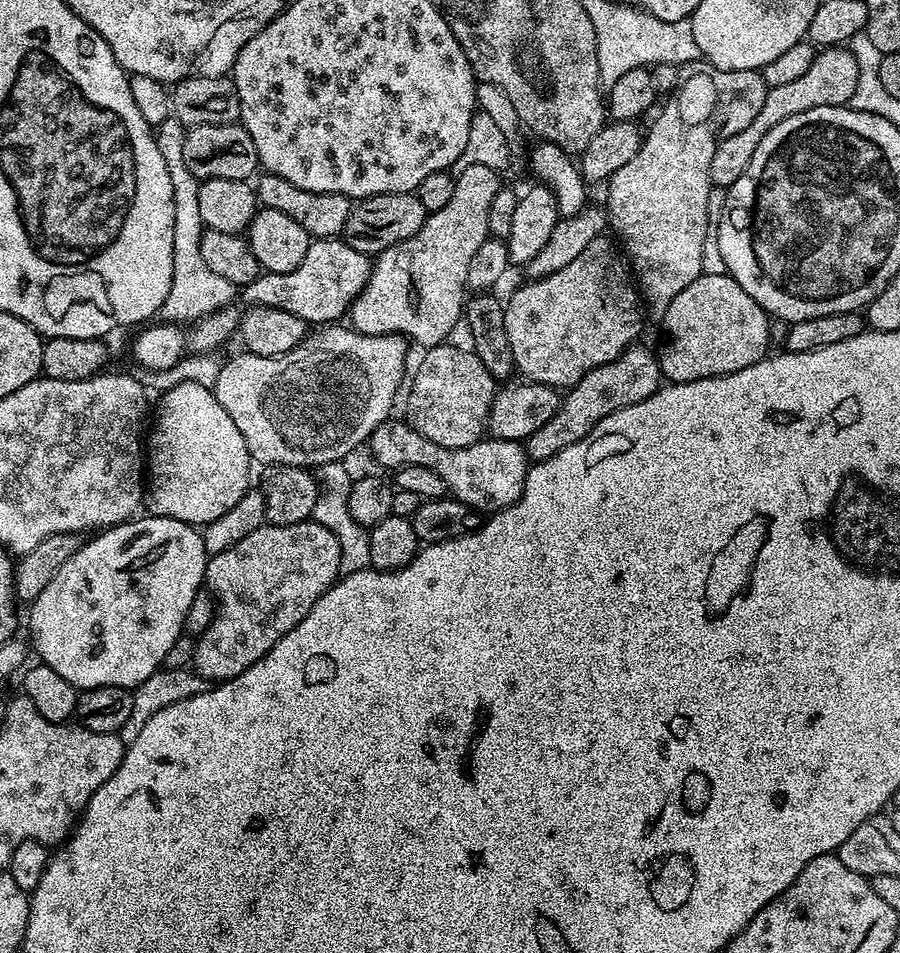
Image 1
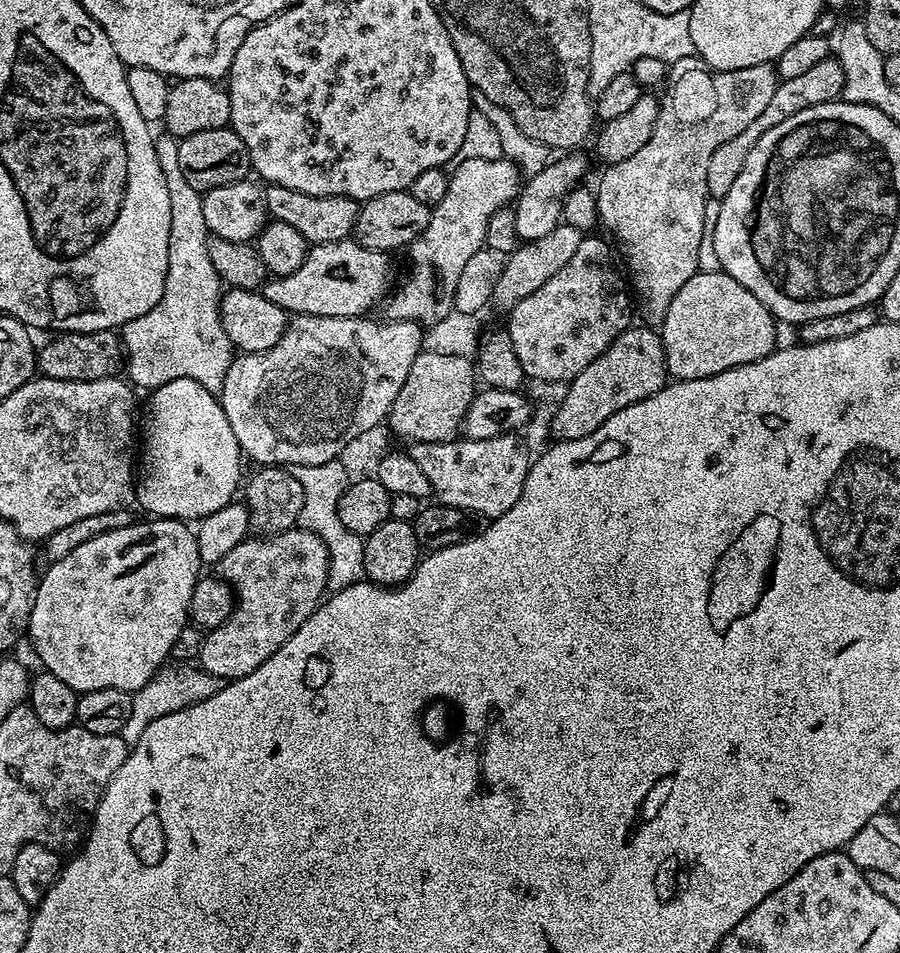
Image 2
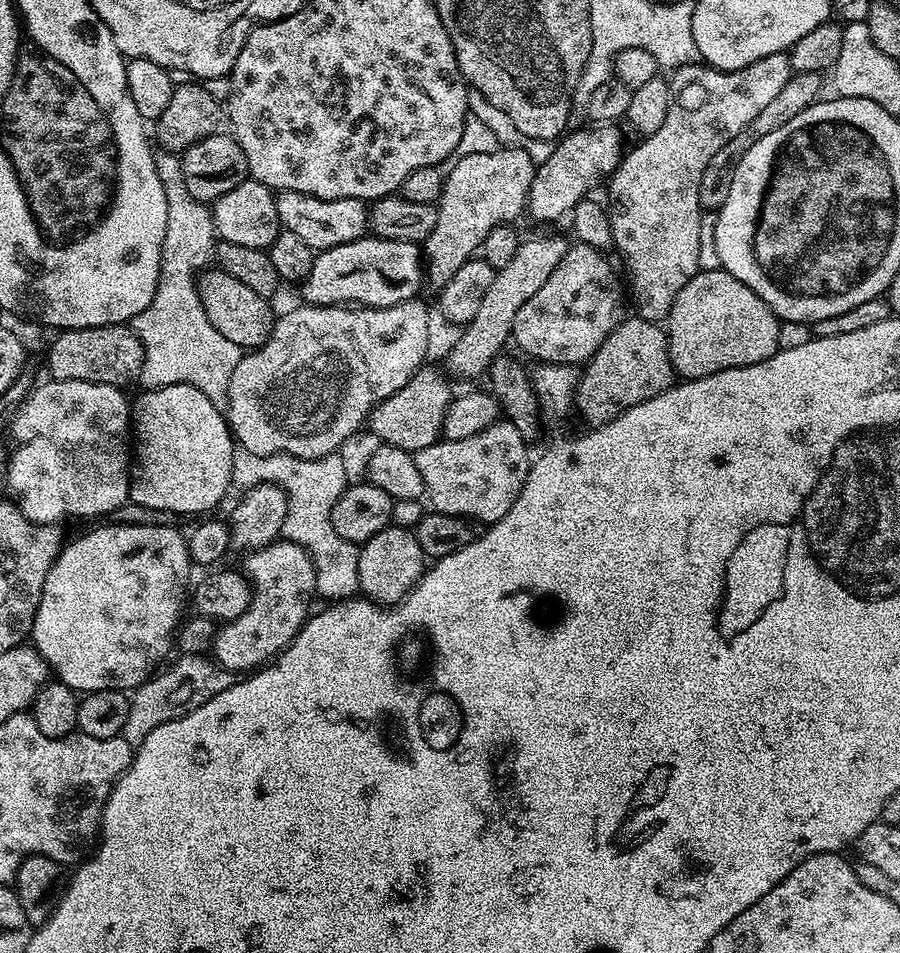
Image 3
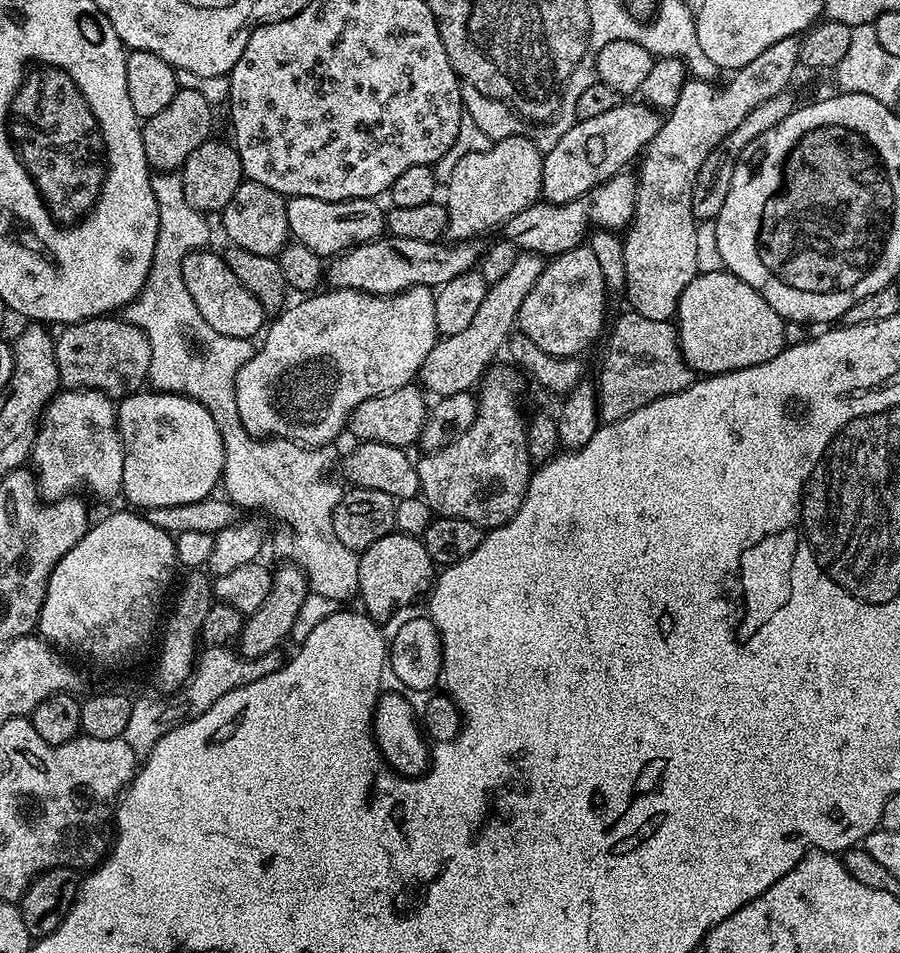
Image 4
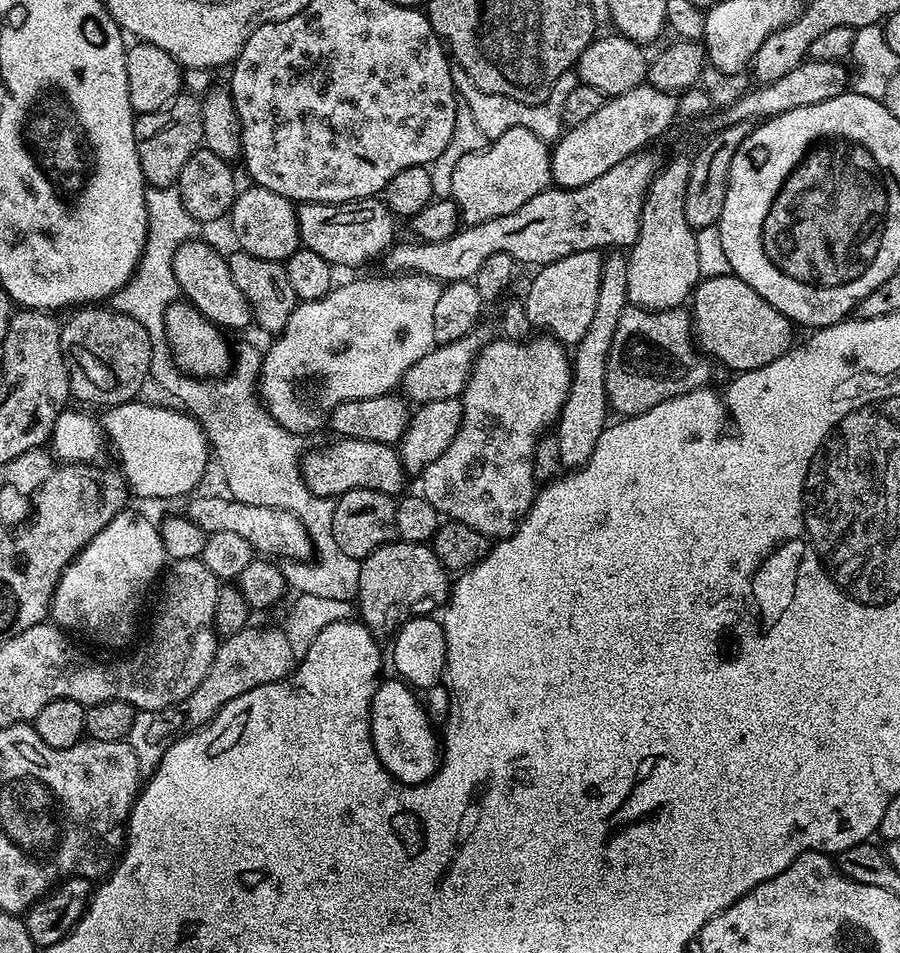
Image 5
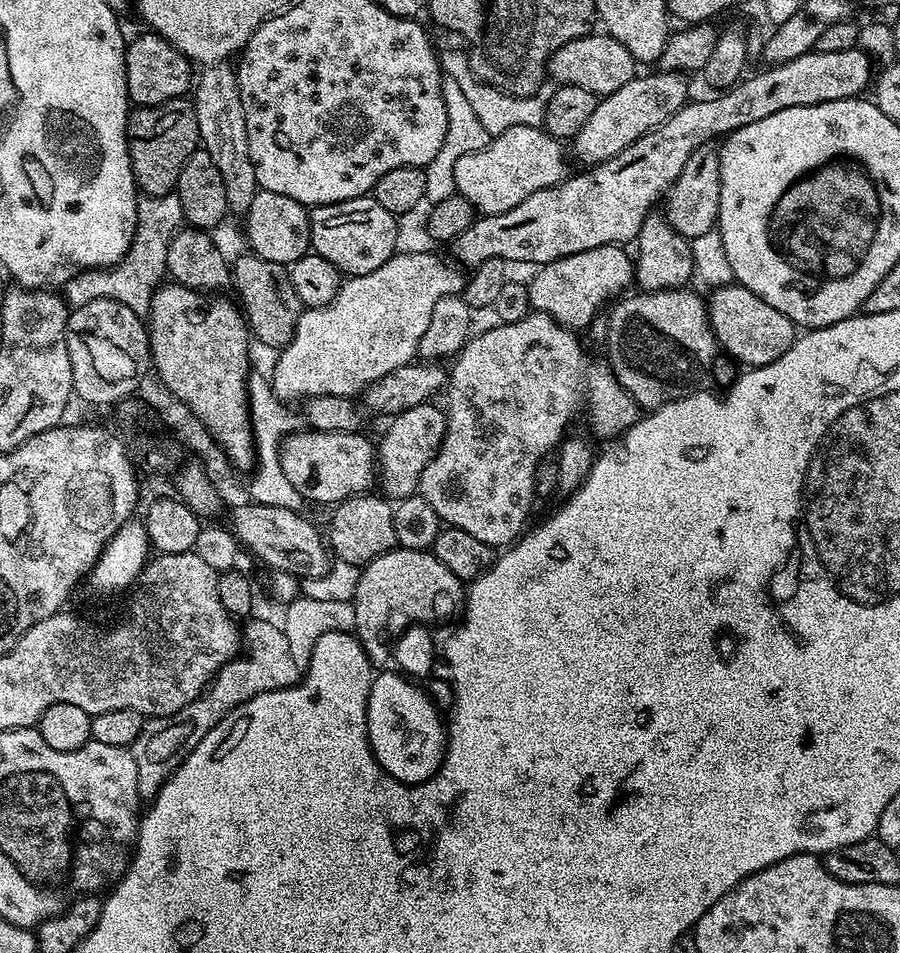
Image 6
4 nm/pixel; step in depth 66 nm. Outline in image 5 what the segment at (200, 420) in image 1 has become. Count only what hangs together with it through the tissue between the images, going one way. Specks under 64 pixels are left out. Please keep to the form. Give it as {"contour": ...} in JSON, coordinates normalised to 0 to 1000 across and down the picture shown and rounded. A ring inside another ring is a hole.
{"contour":[[[156,418],[142,420],[138,424],[117,427],[113,434],[117,459],[129,469],[129,478],[133,482],[132,494],[138,501],[142,515],[148,522],[157,520],[160,525],[191,525],[194,520],[208,522],[217,517],[227,494],[233,487],[233,467],[231,456],[217,437],[199,427],[181,428],[178,424],[159,424]],[[196,449],[200,449],[200,463],[194,466]],[[170,462],[173,467],[164,474],[164,465]],[[209,516],[209,517],[208,517]]]}

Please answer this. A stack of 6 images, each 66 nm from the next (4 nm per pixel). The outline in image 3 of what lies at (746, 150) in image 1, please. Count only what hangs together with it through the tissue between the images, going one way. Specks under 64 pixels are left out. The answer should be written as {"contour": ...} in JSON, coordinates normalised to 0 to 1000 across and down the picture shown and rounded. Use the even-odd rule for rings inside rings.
{"contour":[[[909,76],[883,77],[878,86],[873,86],[873,91],[864,98],[864,103],[860,103],[860,107],[854,107],[848,113],[847,120],[842,120],[842,124],[838,124],[838,128],[833,128],[833,132],[824,136],[824,141],[811,145],[811,149],[807,149],[807,153],[802,153],[802,157],[798,157],[793,166],[789,166],[789,174],[784,174],[784,183],[780,183],[780,195],[776,195],[779,219],[799,220],[802,217],[807,212],[807,204],[811,204],[811,191],[816,191],[816,178],[818,172],[824,170],[824,162],[829,162],[829,157],[833,157],[833,153],[838,153],[842,145],[851,145],[856,136],[864,136],[864,132],[878,128],[882,120],[891,120],[891,115],[908,108],[913,101],[911,95],[916,92],[916,84],[917,81]]]}

